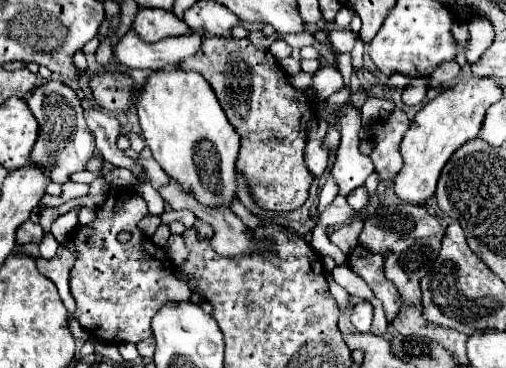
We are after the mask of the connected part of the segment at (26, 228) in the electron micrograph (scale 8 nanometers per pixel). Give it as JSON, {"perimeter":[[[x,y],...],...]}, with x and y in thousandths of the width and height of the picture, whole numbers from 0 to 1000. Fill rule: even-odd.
{"perimeter":[[[51,598],[40,620],[36,620],[36,630],[32,630],[32,658],[36,663],[51,663],[51,658],[71,658],[71,663],[79,663],[83,652],[87,652],[87,641],[91,641],[91,630],[87,630],[87,620],[79,614],[79,609],[67,609],[67,603],[59,603],[59,598]]]}

